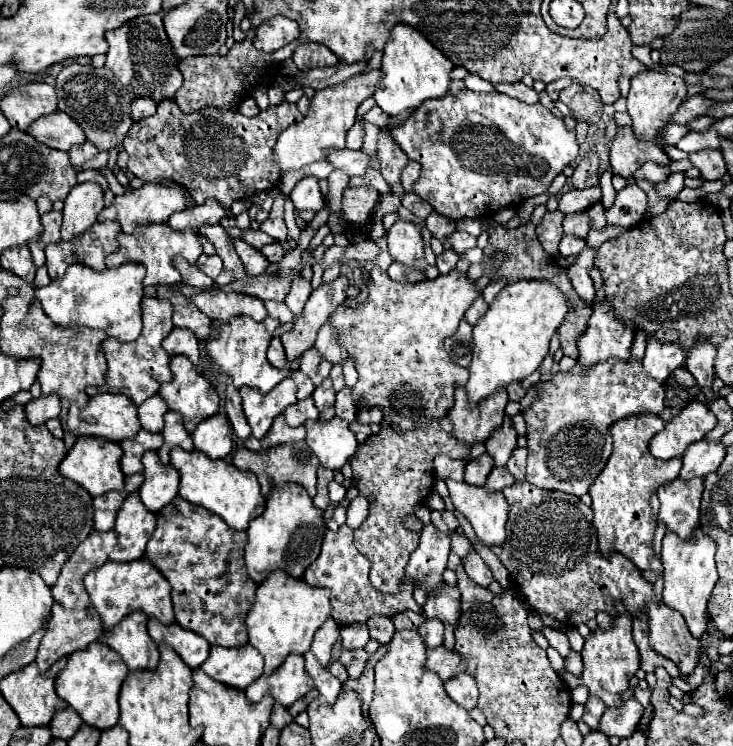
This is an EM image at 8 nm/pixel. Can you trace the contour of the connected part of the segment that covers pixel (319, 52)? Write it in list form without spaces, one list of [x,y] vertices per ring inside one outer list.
[[[304,44],[298,46],[292,60],[298,68],[320,68],[320,66],[336,66],[338,58],[320,44]]]

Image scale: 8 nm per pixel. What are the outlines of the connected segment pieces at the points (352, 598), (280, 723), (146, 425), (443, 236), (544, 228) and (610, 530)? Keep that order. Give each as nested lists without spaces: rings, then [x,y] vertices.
[[[340,526],[336,534],[326,532],[320,556],[312,566],[308,566],[302,580],[312,588],[330,590],[330,602],[333,608],[331,616],[340,626],[364,623],[374,615],[396,616],[398,612],[404,610],[422,612],[412,598],[412,586],[408,586],[408,582],[402,582],[402,590],[398,596],[384,596],[372,588],[368,572],[370,572],[370,560],[364,554],[360,554],[352,544],[352,530],[348,526]]]
[[[274,706],[272,716],[270,716],[270,724],[272,724],[274,728],[282,730],[282,728],[284,728],[284,726],[288,726],[292,720],[294,720],[294,718],[288,714],[288,710],[286,710],[284,706]]]
[[[158,394],[148,398],[144,404],[138,406],[138,420],[140,420],[142,428],[148,432],[160,432],[164,426],[162,418],[164,418],[166,410],[168,410],[168,406]]]
[[[432,212],[432,214],[426,218],[426,226],[428,226],[428,230],[432,232],[432,236],[442,242],[442,246],[444,246],[446,250],[452,248],[450,242],[448,242],[448,238],[450,238],[450,234],[456,229],[455,222],[452,222],[452,220],[446,218],[446,216],[442,216],[442,214],[438,214],[438,212]]]
[[[546,212],[540,224],[536,228],[538,240],[545,252],[556,258],[558,256],[558,244],[562,240],[562,212]]]
[[[638,414],[636,418],[626,418],[612,424],[612,456],[606,468],[590,486],[594,526],[598,530],[598,548],[602,556],[612,552],[624,554],[638,570],[652,570],[658,574],[654,583],[654,592],[658,602],[662,602],[663,566],[652,550],[652,538],[656,530],[656,490],[666,482],[678,478],[682,468],[682,458],[674,460],[656,460],[648,450],[648,442],[664,428],[664,420],[656,414]]]

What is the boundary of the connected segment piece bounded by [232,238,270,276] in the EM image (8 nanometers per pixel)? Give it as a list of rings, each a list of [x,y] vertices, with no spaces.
[[[232,238],[232,244],[236,248],[236,254],[240,256],[244,268],[248,270],[248,274],[252,276],[260,276],[266,272],[266,268],[270,266],[268,260],[262,256],[260,250],[252,250],[242,238]]]

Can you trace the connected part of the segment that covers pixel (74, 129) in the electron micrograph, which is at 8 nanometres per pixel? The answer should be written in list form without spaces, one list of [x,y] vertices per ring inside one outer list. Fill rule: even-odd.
[[[56,112],[44,118],[38,118],[28,132],[38,138],[38,142],[44,142],[46,146],[52,146],[56,150],[70,150],[76,144],[84,144],[86,136],[78,122],[74,122],[68,114]]]

